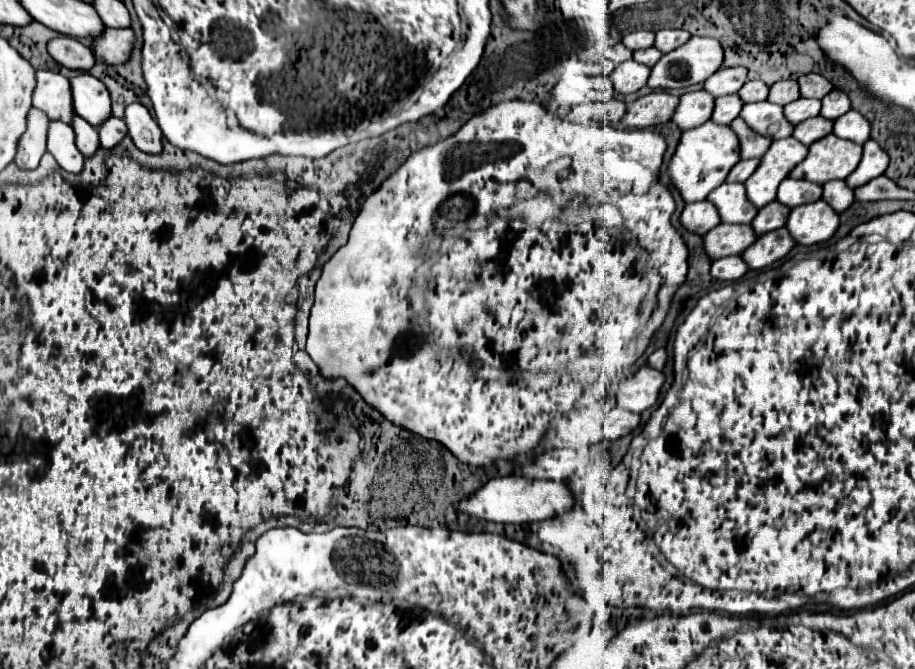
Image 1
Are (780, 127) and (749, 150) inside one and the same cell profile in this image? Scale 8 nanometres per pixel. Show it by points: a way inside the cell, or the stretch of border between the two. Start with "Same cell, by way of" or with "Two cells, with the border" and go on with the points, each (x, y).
Two cells, with the border (740, 116), (746, 121), (747, 126), (751, 127), (751, 130), (773, 140)

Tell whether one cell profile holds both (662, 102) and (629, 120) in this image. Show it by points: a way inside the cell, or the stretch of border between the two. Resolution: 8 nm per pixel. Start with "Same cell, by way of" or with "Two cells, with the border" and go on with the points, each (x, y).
Same cell, by way of (632, 121)

